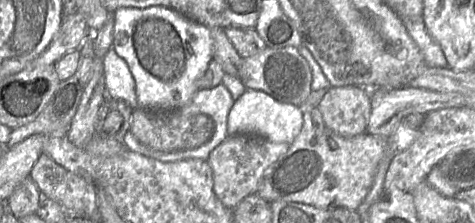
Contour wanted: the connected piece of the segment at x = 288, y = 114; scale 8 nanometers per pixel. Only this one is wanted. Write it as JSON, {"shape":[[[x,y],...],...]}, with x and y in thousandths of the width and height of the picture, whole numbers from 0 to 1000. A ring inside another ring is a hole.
{"shape":[[[518,404],[486,484],[478,534],[480,610],[537,605],[573,637],[613,646],[638,556],[634,484],[579,448],[558,413]]]}

